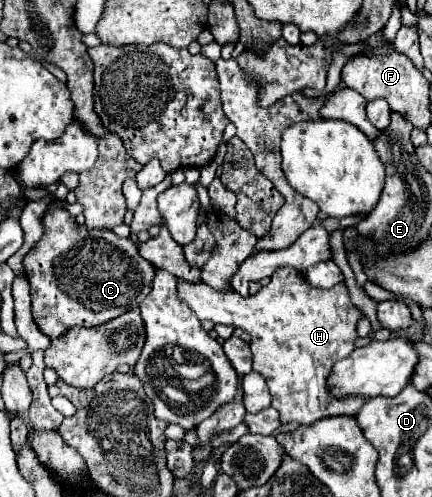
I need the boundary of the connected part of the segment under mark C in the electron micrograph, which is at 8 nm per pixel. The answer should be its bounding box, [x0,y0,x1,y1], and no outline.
[22,207,156,339]

